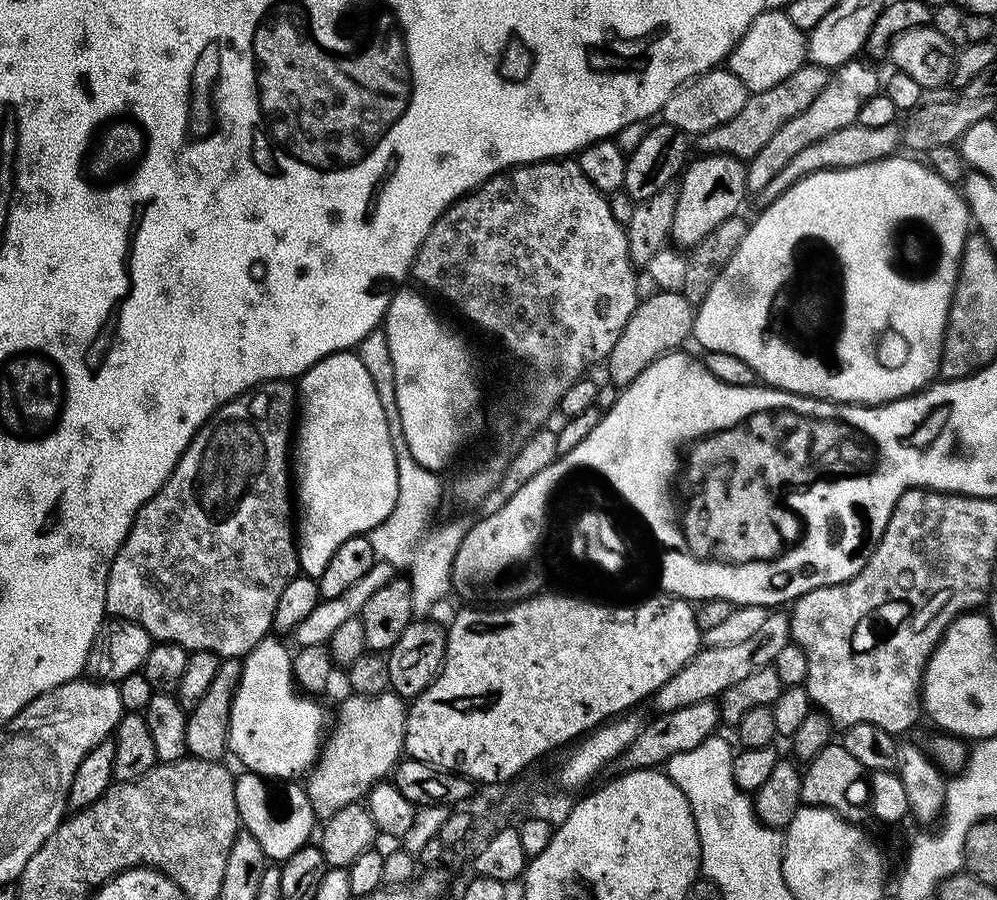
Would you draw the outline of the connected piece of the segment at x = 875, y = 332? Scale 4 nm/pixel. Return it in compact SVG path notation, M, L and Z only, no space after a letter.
M893 154L887 160L879 160L873 164L858 166L857 168L810 174L810 178L802 178L802 182L790 186L790 190L786 190L782 194L782 198L778 198L774 203L767 205L763 209L764 213L756 221L753 219L749 223L746 238L742 238L738 250L734 250L730 262L718 274L714 286L710 286L710 294L706 294L704 301L696 308L696 321L692 327L694 340L697 340L702 347L709 348L709 353L735 354L737 358L742 358L742 362L746 362L749 366L754 366L757 377L765 385L780 388L784 392L797 392L800 396L815 396L818 400L835 400L837 404L858 404L861 406L886 404L890 400L901 400L903 396L911 396L921 391L925 386L931 385L940 367L940 354L944 350L944 331L948 321L948 307L952 301L952 291L956 285L956 275L960 269L960 255L962 254L964 239L970 234L970 217L968 215L968 205L965 204L963 195L953 185L947 184L938 174L929 170L924 164L923 166L920 165L916 161L919 159L900 155Z

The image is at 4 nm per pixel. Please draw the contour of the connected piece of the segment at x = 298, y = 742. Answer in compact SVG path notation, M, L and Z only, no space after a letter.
M269 634L264 637L262 642L258 642L258 646L254 646L254 650L250 650L248 655L242 660L242 674L240 681L236 687L236 693L232 699L232 709L230 710L230 726L228 727L228 747L234 754L238 754L242 758L245 769L249 772L257 772L259 776L271 778L276 782L292 782L297 778L303 777L305 773L315 764L316 759L320 756L320 749L326 739L326 724L324 728L324 708L319 704L319 699L313 698L308 694L301 694L296 687L296 679L292 677L292 656L290 652L284 649L284 644L275 635Z

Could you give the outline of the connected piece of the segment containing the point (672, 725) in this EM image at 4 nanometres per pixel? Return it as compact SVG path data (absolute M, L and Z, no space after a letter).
M716 700L694 702L694 706L682 706L682 710L670 710L653 715L653 720L643 725L634 742L624 750L616 760L610 761L606 767L609 777L615 778L625 772L637 772L643 768L659 769L667 765L674 754L686 754L686 750L694 750L706 738L717 731L720 724L720 708Z

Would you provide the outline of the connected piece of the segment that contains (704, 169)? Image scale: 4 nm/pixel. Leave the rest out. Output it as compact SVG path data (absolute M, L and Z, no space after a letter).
M700 154L685 167L679 177L671 239L684 250L695 248L714 226L722 226L726 218L737 215L749 195L745 161L726 154Z

